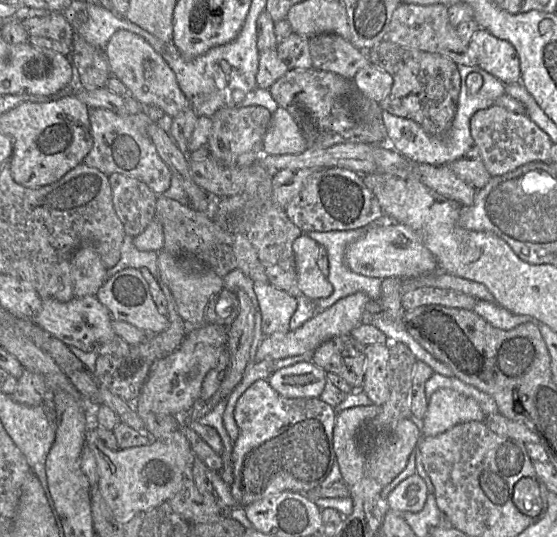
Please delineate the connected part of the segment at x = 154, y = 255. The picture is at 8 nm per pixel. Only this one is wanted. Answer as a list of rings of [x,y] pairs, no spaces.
[[[127,234],[125,235],[120,250],[120,260],[113,268],[108,269],[106,280],[120,270],[126,268],[141,269],[143,267],[150,270],[156,280],[160,280],[158,270],[158,252],[138,250],[133,243],[133,239],[132,236]]]

